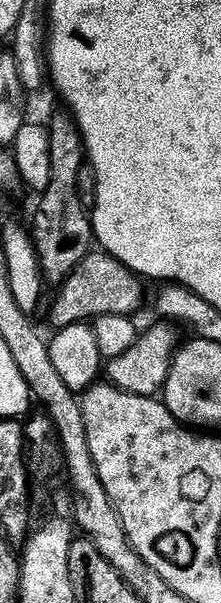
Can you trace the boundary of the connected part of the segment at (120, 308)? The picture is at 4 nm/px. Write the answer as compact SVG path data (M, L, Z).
M93 249L78 261L68 276L55 288L52 308L48 311L49 328L59 329L81 321L95 321L100 315L131 316L140 307L141 276L131 271L103 249Z

